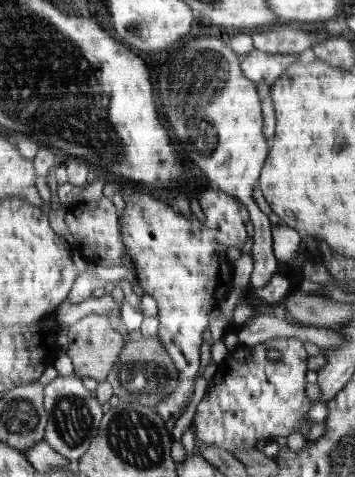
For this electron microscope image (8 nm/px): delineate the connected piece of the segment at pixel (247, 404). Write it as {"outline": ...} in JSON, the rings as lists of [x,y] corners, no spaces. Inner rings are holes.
{"outline":[[[297,338],[271,339],[263,344],[257,344],[249,348],[239,347],[230,353],[219,365],[219,369],[209,380],[205,396],[197,406],[197,413],[193,419],[195,426],[194,454],[201,454],[201,447],[205,443],[217,445],[235,454],[237,449],[255,447],[255,443],[263,437],[274,439],[275,437],[287,438],[294,431],[300,431],[303,436],[311,429],[311,426],[302,425],[302,417],[309,411],[309,400],[305,394],[305,348],[301,348],[301,340]],[[277,349],[282,353],[282,358],[271,364],[267,360],[267,350]]]}

